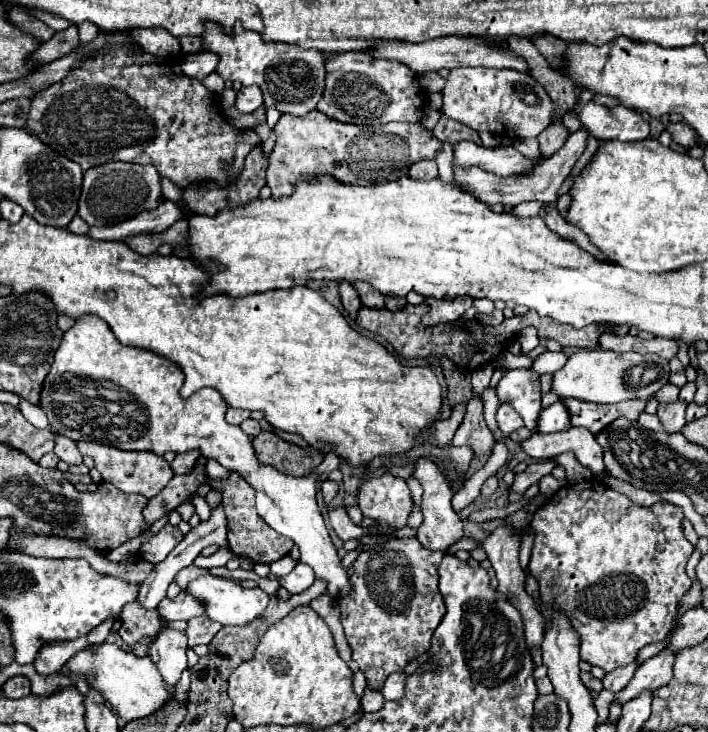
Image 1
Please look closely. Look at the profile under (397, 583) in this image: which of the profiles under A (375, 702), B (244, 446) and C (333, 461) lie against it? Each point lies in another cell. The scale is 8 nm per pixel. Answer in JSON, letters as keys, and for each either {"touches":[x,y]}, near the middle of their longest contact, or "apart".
{"A":{"touches":[373,689]},"B":{"touches":[348,593]},"C":"apart"}

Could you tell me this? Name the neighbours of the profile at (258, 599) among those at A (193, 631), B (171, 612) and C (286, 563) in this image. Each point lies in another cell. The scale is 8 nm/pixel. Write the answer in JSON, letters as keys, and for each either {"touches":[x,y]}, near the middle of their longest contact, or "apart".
{"A":{"touches":[214,619]},"B":{"touches":[196,598]},"C":"apart"}

